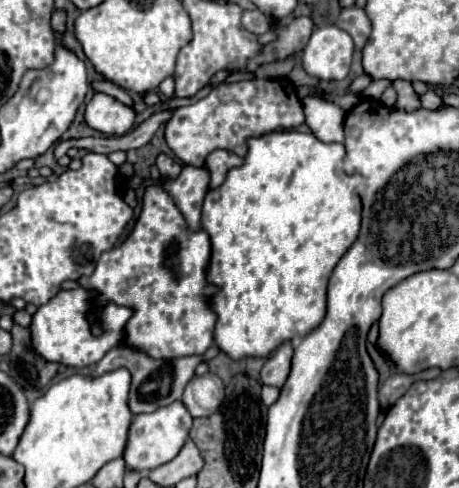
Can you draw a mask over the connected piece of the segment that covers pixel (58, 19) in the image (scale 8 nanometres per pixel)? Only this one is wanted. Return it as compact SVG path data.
M54 9L54 11L52 11L50 25L52 25L52 31L54 31L56 35L62 35L62 33L66 31L66 11Z

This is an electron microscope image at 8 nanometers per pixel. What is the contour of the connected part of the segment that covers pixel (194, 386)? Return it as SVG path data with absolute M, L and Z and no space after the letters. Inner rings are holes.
M206 373L202 377L194 377L194 379L190 379L190 383L186 387L192 389L196 403L210 411L216 411L224 399L224 383L216 373Z

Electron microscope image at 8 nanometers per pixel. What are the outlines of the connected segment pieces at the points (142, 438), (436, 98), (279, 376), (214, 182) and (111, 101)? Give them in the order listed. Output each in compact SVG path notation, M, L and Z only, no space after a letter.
M174 401L172 405L160 407L158 411L152 411L146 415L134 415L134 417L136 419L130 425L124 461L128 463L128 467L136 471L152 471L154 467L174 459L178 451L182 449L182 445L186 443L190 427L192 427L192 415L188 413L182 401Z
M428 89L424 95L418 95L418 99L424 109L438 109L442 105L442 97L432 89Z
M286 341L282 343L274 355L264 363L262 371L260 371L260 379L264 385L274 385L274 387L282 387L282 383L286 383L286 375L290 373L290 359L292 359L292 343Z
M212 151L206 161L204 161L204 167L210 175L210 189L218 187L222 183L222 179L226 179L226 171L230 171L232 167L240 167L244 163L242 157L230 153L230 151Z
M94 93L90 103L86 105L86 123L106 135L124 135L132 129L136 119L134 107L120 103L118 99Z

